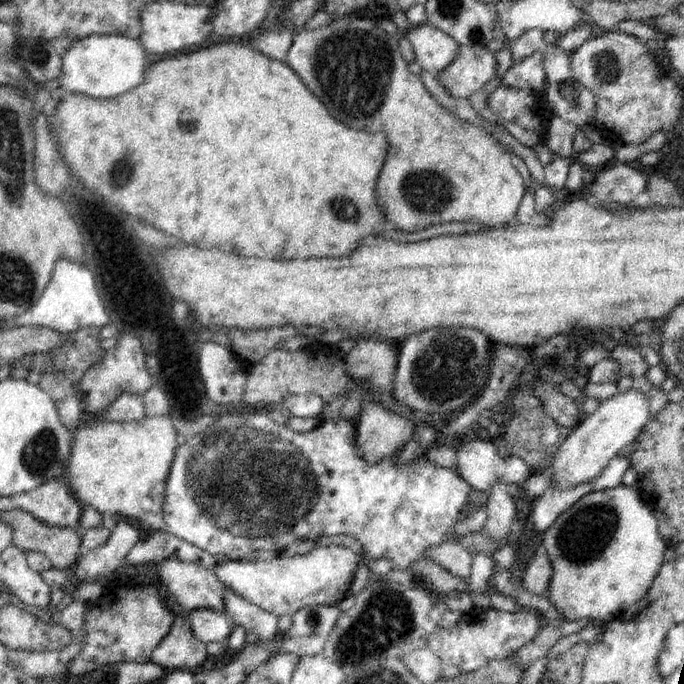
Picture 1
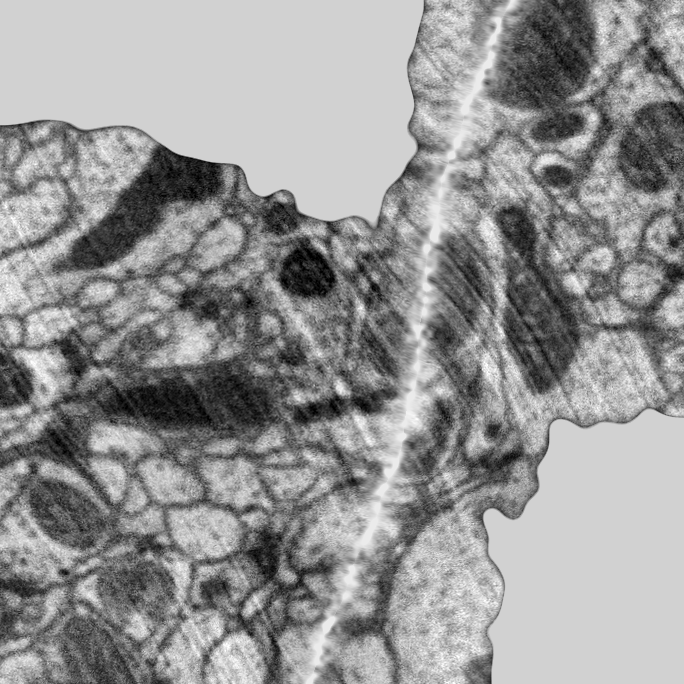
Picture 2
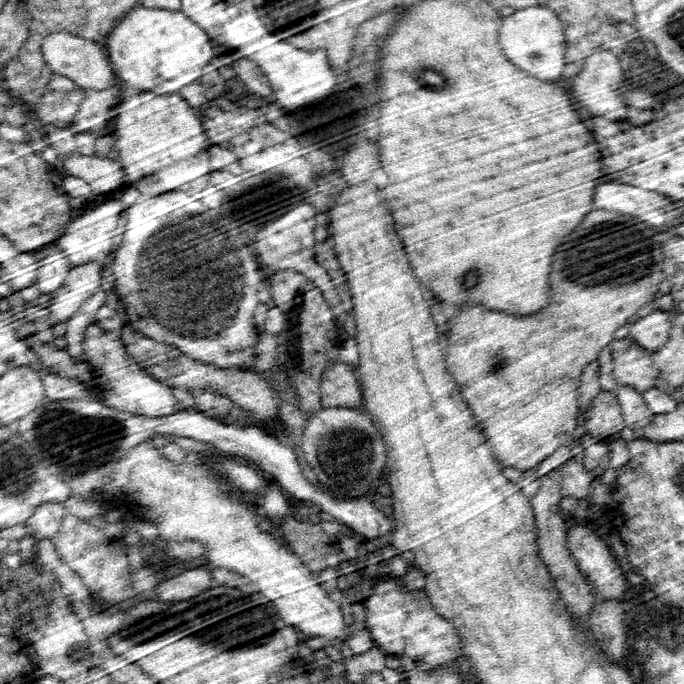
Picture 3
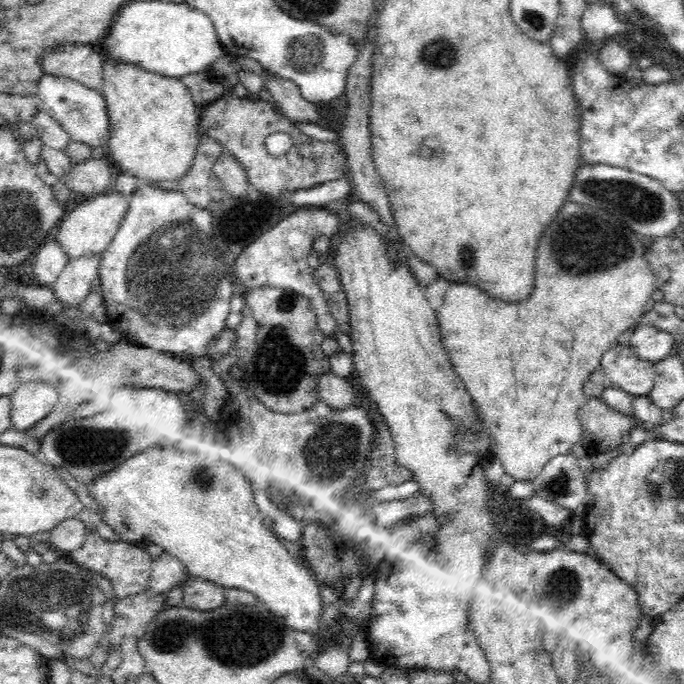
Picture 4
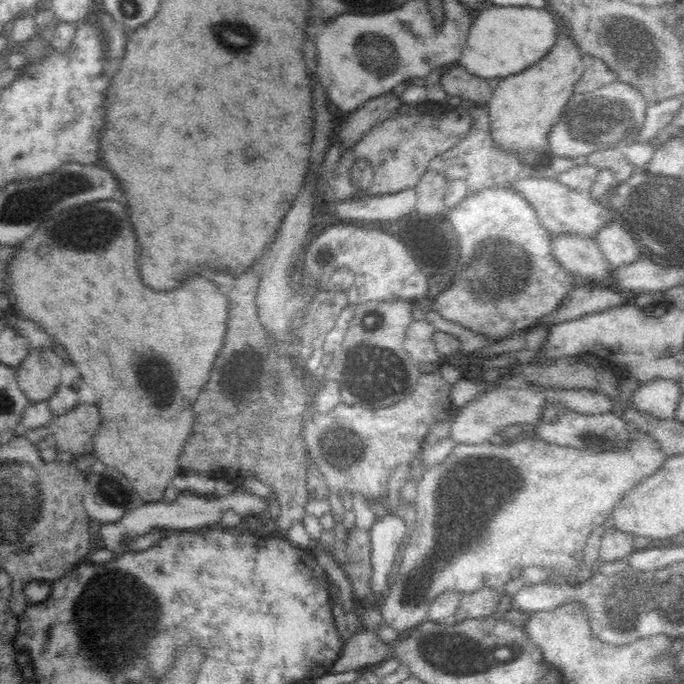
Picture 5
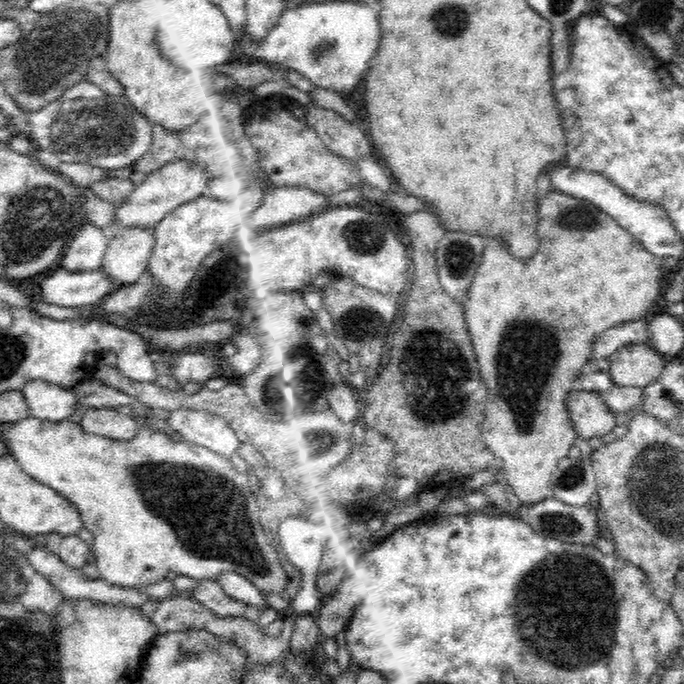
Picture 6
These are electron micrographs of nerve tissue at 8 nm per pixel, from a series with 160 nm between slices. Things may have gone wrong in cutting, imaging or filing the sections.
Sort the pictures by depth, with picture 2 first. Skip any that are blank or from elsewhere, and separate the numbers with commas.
2, 6, 5, 4, 3, 1

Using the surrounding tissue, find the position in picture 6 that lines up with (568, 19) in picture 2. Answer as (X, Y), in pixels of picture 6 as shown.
(605, 635)

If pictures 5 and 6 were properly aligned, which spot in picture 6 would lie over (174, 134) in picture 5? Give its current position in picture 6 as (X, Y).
(507, 130)

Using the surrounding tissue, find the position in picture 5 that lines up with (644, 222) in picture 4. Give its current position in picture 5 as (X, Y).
(21, 216)

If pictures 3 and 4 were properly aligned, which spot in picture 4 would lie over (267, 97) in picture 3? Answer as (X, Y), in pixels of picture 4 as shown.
(273, 90)

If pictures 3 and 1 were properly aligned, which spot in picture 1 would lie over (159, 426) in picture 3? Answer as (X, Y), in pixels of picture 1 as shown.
(374, 551)

